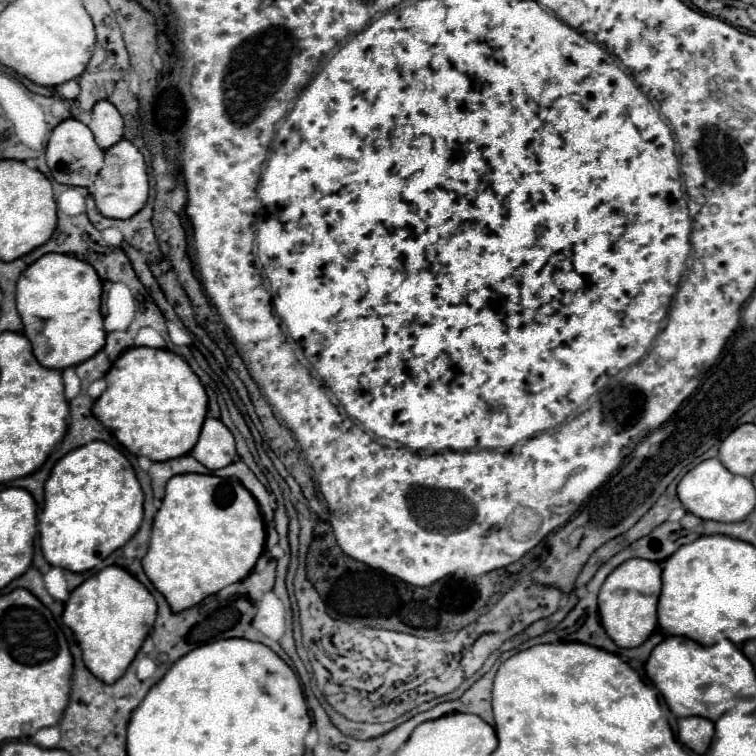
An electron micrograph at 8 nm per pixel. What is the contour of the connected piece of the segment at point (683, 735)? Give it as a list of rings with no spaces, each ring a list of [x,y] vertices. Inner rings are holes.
[[[691,716],[679,720],[679,740],[689,750],[697,754],[705,754],[713,740],[713,722],[707,718]]]

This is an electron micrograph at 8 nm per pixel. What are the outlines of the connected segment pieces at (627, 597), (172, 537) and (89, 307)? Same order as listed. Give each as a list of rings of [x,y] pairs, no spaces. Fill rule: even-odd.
[[[631,558],[617,566],[601,586],[599,616],[605,632],[619,648],[641,646],[657,628],[657,600],[661,594],[661,566],[651,560]]]
[[[213,474],[173,476],[165,488],[165,498],[155,514],[149,550],[143,558],[143,570],[153,586],[167,598],[173,612],[195,606],[205,596],[217,594],[221,588],[243,580],[255,566],[265,546],[263,516],[251,492],[235,478],[219,478]]]
[[[43,254],[37,262],[33,262],[17,280],[17,312],[23,320],[23,334],[29,338],[33,356],[45,368],[63,370],[69,366],[77,366],[95,352],[105,346],[105,328],[101,314],[101,278],[95,268],[73,254]]]

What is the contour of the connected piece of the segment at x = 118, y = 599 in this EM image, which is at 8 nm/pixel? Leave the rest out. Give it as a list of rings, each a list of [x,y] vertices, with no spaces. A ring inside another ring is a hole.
[[[107,566],[71,592],[65,602],[63,622],[73,630],[83,650],[83,662],[93,676],[113,684],[139,652],[155,622],[155,612],[157,602],[153,594],[135,576],[121,566]]]

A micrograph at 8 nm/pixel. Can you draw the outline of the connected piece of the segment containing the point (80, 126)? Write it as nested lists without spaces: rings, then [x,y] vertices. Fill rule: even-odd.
[[[67,118],[51,132],[47,144],[47,166],[59,184],[89,188],[95,176],[99,174],[99,170],[103,168],[103,150],[97,146],[91,130],[83,122],[75,118]]]

